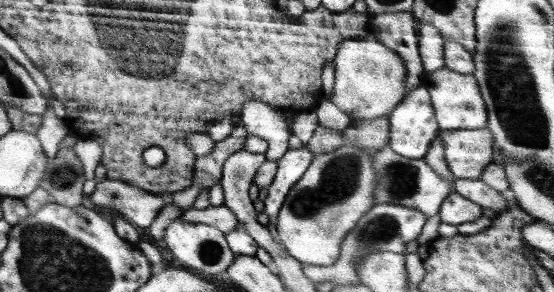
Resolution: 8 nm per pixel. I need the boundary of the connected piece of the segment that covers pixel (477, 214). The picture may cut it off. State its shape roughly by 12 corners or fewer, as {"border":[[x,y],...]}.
{"border":[[456,192],[440,206],[441,222],[458,226],[482,217],[483,207]]}

